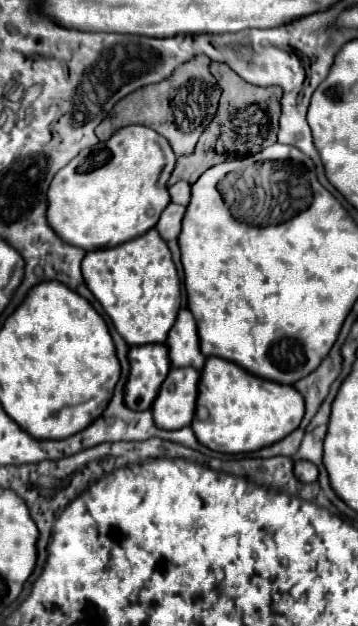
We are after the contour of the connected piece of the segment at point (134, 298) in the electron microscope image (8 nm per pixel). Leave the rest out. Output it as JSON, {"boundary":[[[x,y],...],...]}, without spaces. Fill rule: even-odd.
{"boundary":[[[155,229],[117,247],[89,251],[83,259],[83,277],[129,345],[167,341],[167,333],[181,307],[181,281],[171,251]]]}

